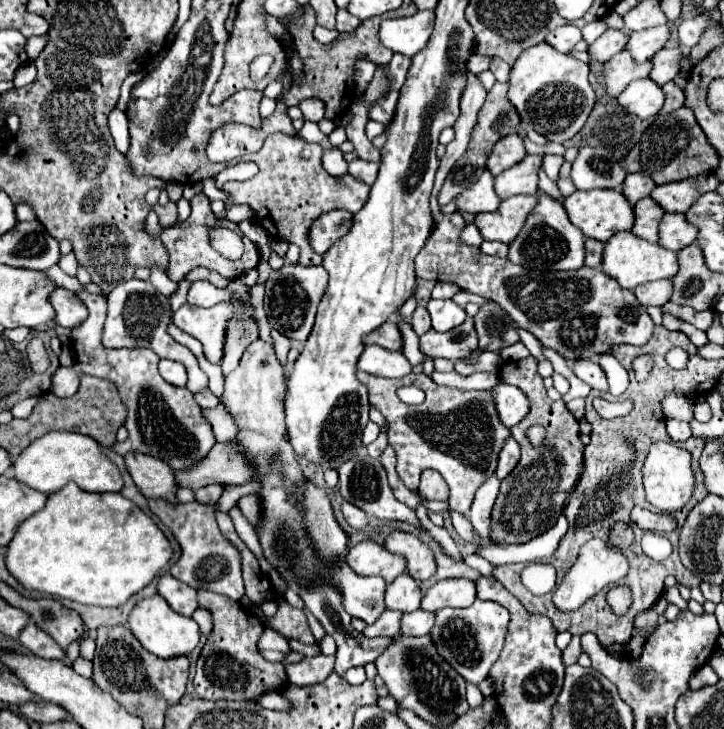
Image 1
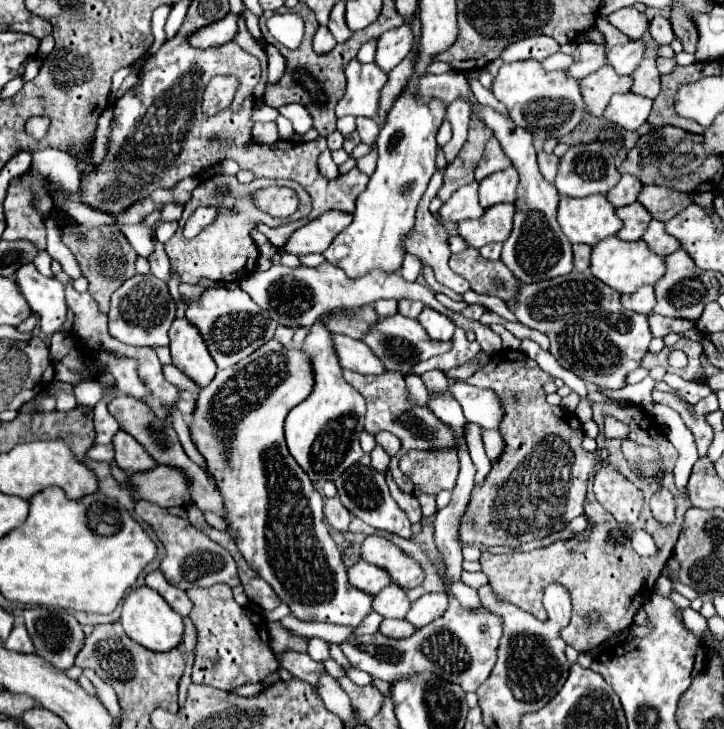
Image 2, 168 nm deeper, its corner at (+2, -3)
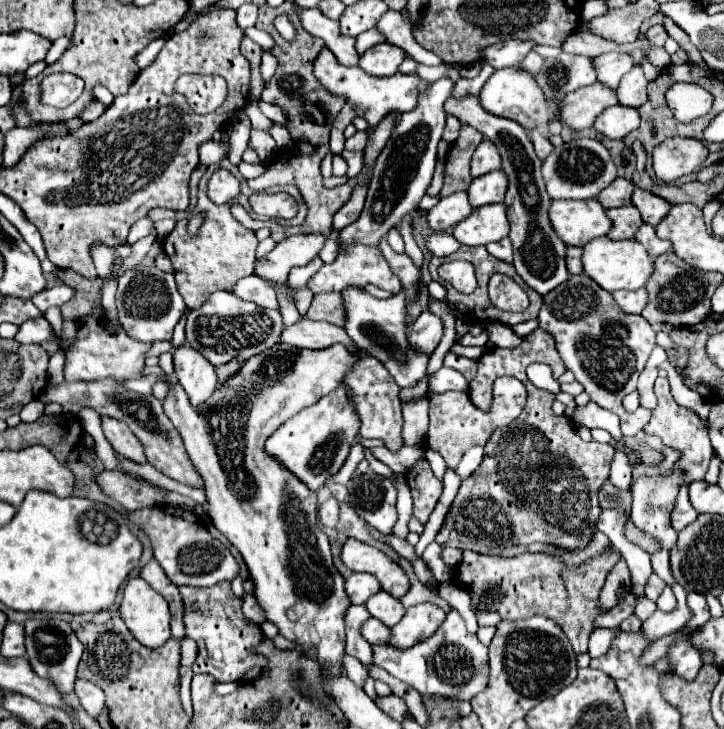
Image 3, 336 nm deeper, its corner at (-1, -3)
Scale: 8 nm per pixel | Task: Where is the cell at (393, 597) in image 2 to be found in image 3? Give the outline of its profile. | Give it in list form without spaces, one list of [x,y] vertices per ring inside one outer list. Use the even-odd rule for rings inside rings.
[[[378,591],[376,595],[372,595],[366,603],[366,609],[374,619],[382,621],[386,627],[394,627],[404,615],[402,603],[388,595],[386,591]]]

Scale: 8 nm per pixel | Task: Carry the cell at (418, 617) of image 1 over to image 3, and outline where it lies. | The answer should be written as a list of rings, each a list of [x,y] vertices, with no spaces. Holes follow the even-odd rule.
[[[366,619],[364,621],[364,627],[360,627],[360,633],[364,635],[364,639],[370,643],[370,645],[384,645],[388,641],[388,635],[390,635],[390,629],[384,627],[378,619]]]

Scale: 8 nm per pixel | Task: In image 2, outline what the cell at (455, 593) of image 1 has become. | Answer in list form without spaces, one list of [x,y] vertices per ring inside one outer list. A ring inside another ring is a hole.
[[[441,591],[441,593],[425,593],[423,597],[419,597],[411,611],[407,613],[407,621],[413,623],[417,629],[425,627],[427,623],[431,623],[433,619],[441,617],[449,607],[449,593]]]

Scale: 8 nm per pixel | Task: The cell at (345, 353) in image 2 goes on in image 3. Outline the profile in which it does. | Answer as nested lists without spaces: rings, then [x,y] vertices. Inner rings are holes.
[[[300,319],[298,323],[286,327],[280,335],[280,343],[292,345],[292,347],[306,347],[306,349],[324,349],[334,343],[346,345],[350,351],[356,351],[352,339],[344,331],[344,327],[336,327],[332,323],[320,323],[320,321],[308,321]]]

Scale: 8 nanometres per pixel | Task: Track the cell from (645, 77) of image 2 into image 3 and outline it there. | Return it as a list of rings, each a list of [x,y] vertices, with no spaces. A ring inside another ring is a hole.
[[[632,67],[632,71],[628,71],[628,75],[624,75],[624,79],[620,81],[618,87],[618,103],[624,107],[640,107],[648,95],[646,95],[646,77],[642,73],[640,67]]]

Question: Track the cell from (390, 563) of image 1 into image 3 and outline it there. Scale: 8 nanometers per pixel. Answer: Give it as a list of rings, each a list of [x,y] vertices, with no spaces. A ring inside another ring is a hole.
[[[352,573],[346,579],[346,591],[348,591],[348,599],[354,605],[364,605],[366,599],[374,593],[380,591],[380,583],[376,581],[376,577],[368,575],[368,573]]]

